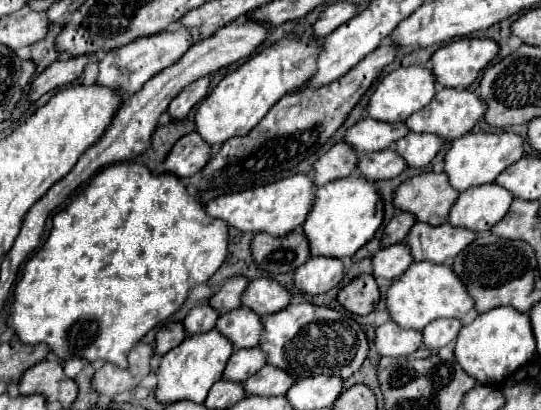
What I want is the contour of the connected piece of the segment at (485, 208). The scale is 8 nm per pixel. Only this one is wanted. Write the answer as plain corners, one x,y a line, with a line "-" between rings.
500,184
474,186
464,190
450,210
448,222
474,232
490,230
508,212
514,196

